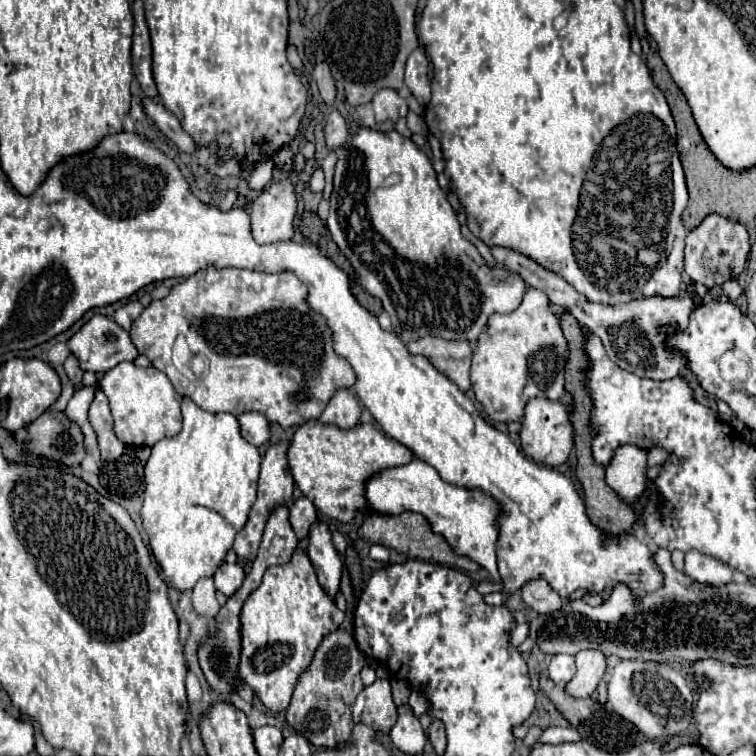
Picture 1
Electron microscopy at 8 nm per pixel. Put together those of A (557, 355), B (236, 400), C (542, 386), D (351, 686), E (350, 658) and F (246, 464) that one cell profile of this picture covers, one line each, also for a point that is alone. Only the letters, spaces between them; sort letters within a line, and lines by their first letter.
A C
B
D E
F

